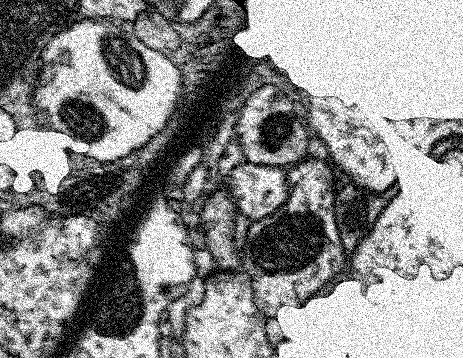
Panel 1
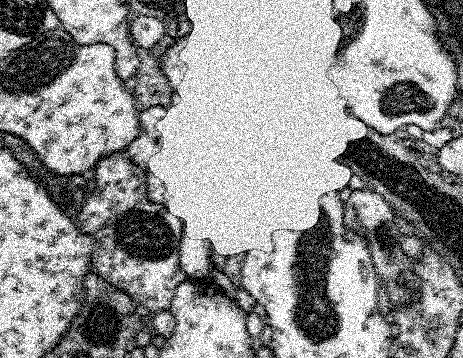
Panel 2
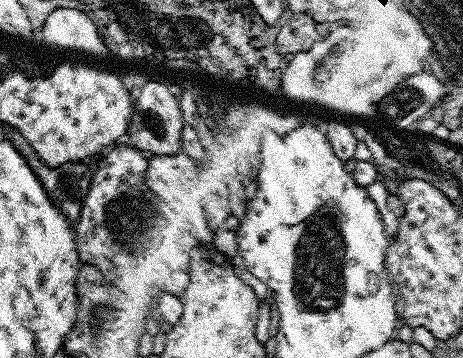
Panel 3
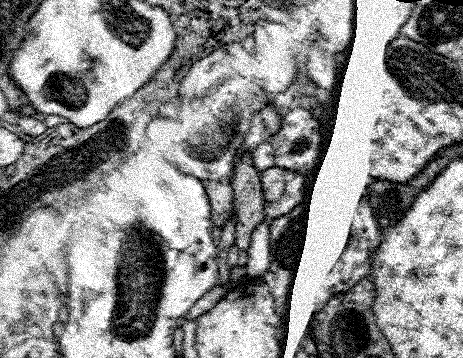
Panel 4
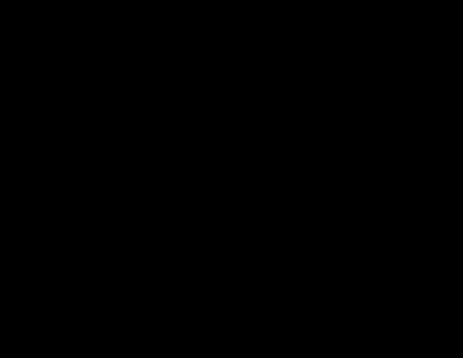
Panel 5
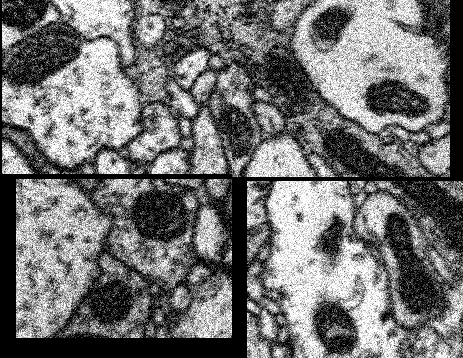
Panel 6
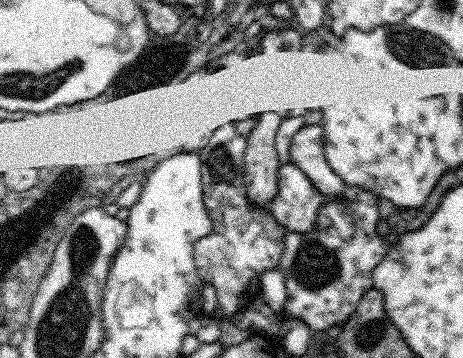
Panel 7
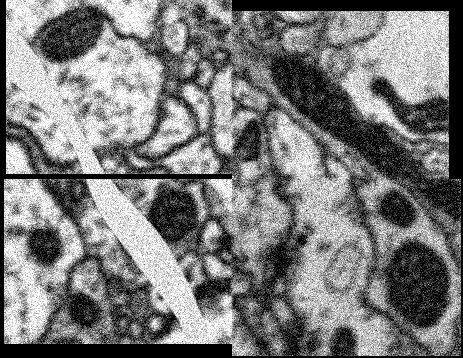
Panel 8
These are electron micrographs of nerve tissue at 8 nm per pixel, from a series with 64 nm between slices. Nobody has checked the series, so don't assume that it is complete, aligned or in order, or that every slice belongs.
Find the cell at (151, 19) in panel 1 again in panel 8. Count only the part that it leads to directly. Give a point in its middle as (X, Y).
(295, 39)

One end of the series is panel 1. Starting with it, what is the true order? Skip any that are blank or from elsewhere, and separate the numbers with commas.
1, 3, 4, 2, 6, 7, 8

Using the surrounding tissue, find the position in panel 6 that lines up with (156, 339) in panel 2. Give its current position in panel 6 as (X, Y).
(171, 318)

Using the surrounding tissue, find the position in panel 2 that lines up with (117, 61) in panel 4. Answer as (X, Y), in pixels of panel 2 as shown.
(351, 67)

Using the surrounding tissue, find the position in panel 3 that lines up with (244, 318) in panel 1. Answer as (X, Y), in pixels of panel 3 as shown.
(201, 296)

